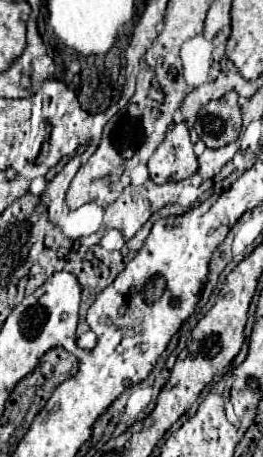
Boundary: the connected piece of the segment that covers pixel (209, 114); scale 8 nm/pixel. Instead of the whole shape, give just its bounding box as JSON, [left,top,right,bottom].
[196,91,242,149]

